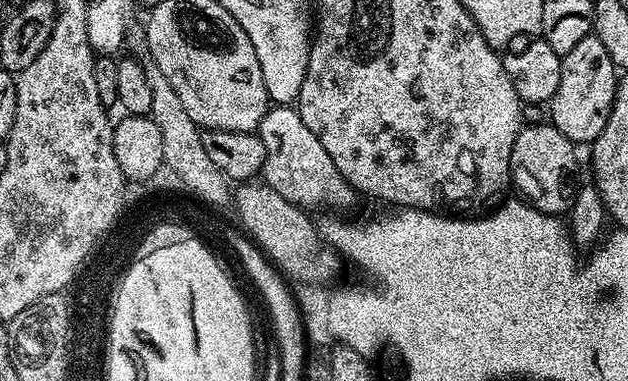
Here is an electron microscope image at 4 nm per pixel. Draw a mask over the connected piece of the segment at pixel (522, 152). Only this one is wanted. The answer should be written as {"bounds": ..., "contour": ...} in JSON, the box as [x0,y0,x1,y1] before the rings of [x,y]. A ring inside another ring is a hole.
{"bounds":[510,124,578,216],"contour":[[[529,124],[521,127],[518,138],[514,138],[514,146],[510,154],[510,184],[517,188],[531,208],[545,212],[547,216],[560,216],[567,213],[575,202],[578,181],[576,182],[576,152],[573,144],[562,130],[551,124]]]}

